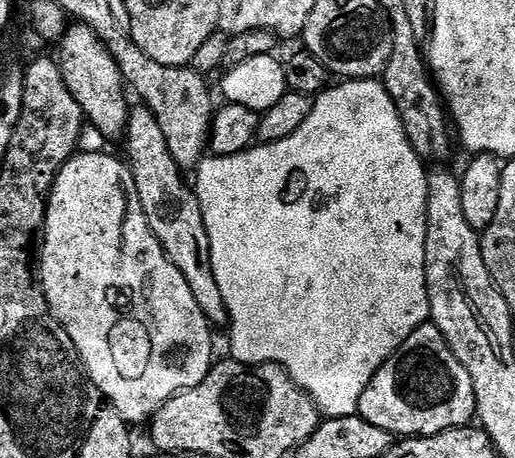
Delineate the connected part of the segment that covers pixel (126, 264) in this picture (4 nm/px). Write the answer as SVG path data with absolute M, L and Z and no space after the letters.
M110 152L101 153L80 153L67 161L61 167L57 179L51 188L51 198L47 200L47 219L43 223L41 230L41 252L37 257L37 273L41 278L43 293L47 297L47 306L51 309L51 316L56 321L63 324L63 329L67 333L67 340L79 353L80 362L86 372L87 378L99 388L104 399L127 420L128 426L136 427L142 423L150 422L155 412L164 403L175 397L186 389L197 387L205 375L209 375L216 356L215 349L211 346L211 332L213 326L205 319L205 315L199 307L197 301L193 299L193 291L189 291L189 283L185 283L185 277L165 255L161 243L157 243L157 235L149 231L149 223L141 211L141 199L137 199L137 187L133 183L131 170L127 168L122 160L110 157Z

